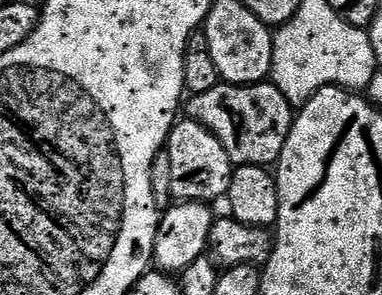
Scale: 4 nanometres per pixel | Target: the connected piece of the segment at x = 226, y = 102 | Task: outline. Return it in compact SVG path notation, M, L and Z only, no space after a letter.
M220 81L209 93L191 95L185 103L186 118L199 123L229 153L232 164L270 168L279 162L281 149L291 132L293 108L281 90L270 81L253 85L233 85Z

